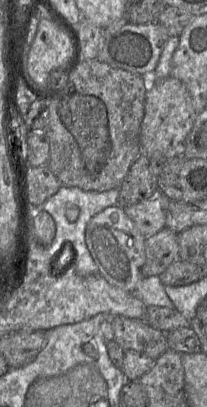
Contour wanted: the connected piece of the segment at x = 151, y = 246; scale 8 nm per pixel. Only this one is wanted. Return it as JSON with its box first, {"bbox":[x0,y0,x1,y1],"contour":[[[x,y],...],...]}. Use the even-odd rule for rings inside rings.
{"bbox":[141,228,179,277],"contour":[[[164,228],[146,238],[146,260],[141,269],[144,277],[159,276],[169,265],[179,259],[178,233]]]}

